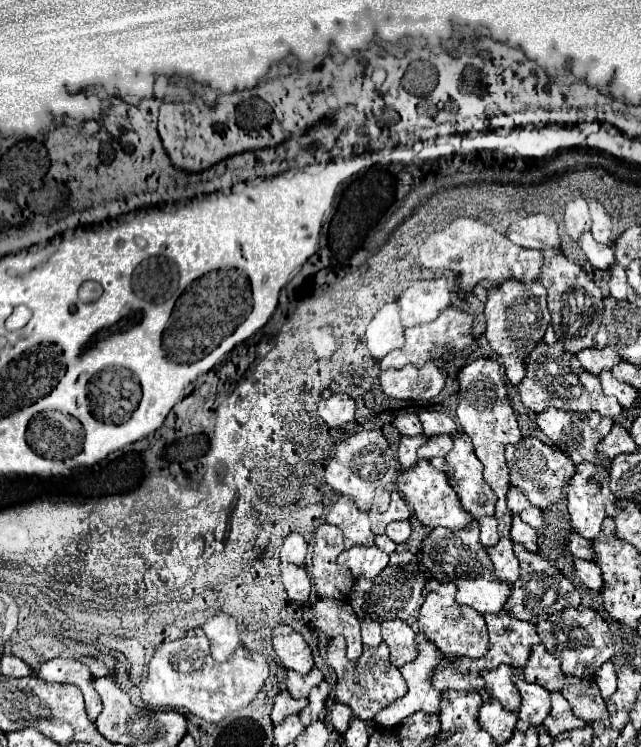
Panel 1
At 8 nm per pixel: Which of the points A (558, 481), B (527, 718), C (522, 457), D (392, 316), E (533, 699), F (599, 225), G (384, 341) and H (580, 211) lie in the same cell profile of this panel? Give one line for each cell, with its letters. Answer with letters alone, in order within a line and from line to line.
A C
B E
D G
F
H

